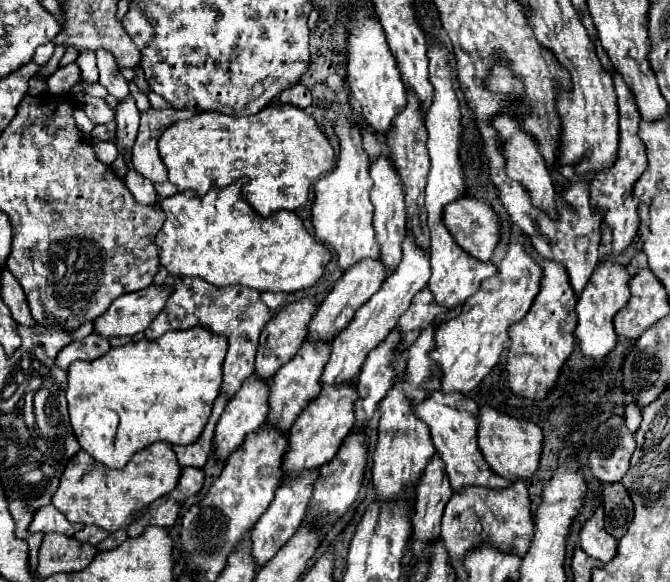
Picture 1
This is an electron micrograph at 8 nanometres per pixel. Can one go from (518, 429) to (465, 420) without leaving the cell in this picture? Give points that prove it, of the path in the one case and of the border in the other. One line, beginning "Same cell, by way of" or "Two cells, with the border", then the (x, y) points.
Two cells, with the border (479, 405), (477, 443), (479, 444), (480, 452), (482, 452), (484, 460), (490, 465), (490, 468), (498, 476), (511, 481)

